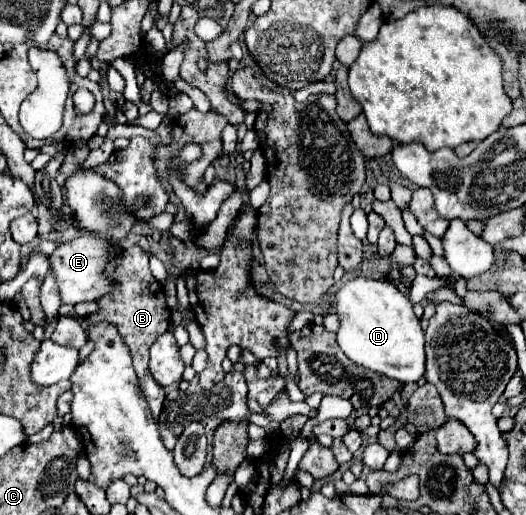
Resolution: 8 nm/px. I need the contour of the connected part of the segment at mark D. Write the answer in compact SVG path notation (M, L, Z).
M353 276L337 290L333 308L339 316L337 344L349 360L399 382L417 382L423 378L423 330L407 296L395 284L387 280Z

